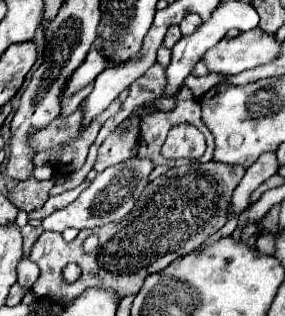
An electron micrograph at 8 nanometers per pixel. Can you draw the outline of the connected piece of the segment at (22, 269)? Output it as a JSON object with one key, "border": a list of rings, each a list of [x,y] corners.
{"border":[[[22,257],[17,265],[17,283],[30,290],[33,282],[39,277],[39,273],[39,268],[34,262],[29,258]]]}

